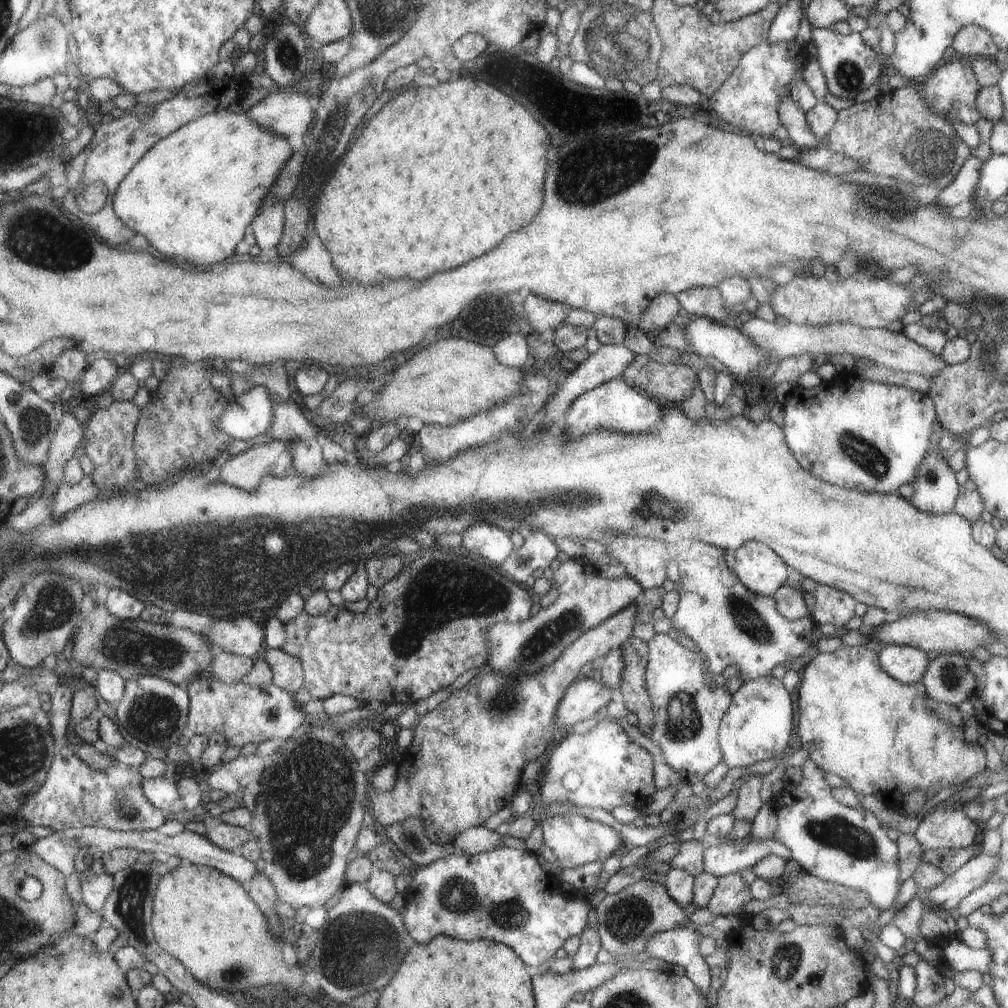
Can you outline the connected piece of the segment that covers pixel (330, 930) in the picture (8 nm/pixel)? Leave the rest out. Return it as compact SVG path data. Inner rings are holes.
M362 883L346 886L340 896L340 901L327 910L326 921L318 931L316 942L313 948L315 952L311 954L313 968L310 969L315 972L319 988L325 991L327 996L331 996L335 1002L341 1002L342 1005L348 1007L353 998L363 996L373 990L383 990L401 968L409 949L417 944L405 926L402 912L381 902Z

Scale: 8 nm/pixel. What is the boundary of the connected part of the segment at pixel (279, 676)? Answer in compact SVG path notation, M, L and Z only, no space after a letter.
M266 649L263 651L265 662L271 666L274 678L273 683L287 692L299 692L304 686L304 668L302 660L293 658L291 653L281 649Z

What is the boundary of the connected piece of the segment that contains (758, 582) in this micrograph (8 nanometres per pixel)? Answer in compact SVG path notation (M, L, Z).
M747 542L737 548L731 569L748 591L764 597L770 597L787 577L783 561L759 542Z

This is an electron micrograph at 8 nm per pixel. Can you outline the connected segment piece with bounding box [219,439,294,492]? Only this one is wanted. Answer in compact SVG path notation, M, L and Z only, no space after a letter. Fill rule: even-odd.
M274 439L255 445L255 448L229 460L223 466L219 480L253 492L259 486L259 480L263 480L263 476L285 476L289 474L291 464L294 464L294 458L289 442Z

